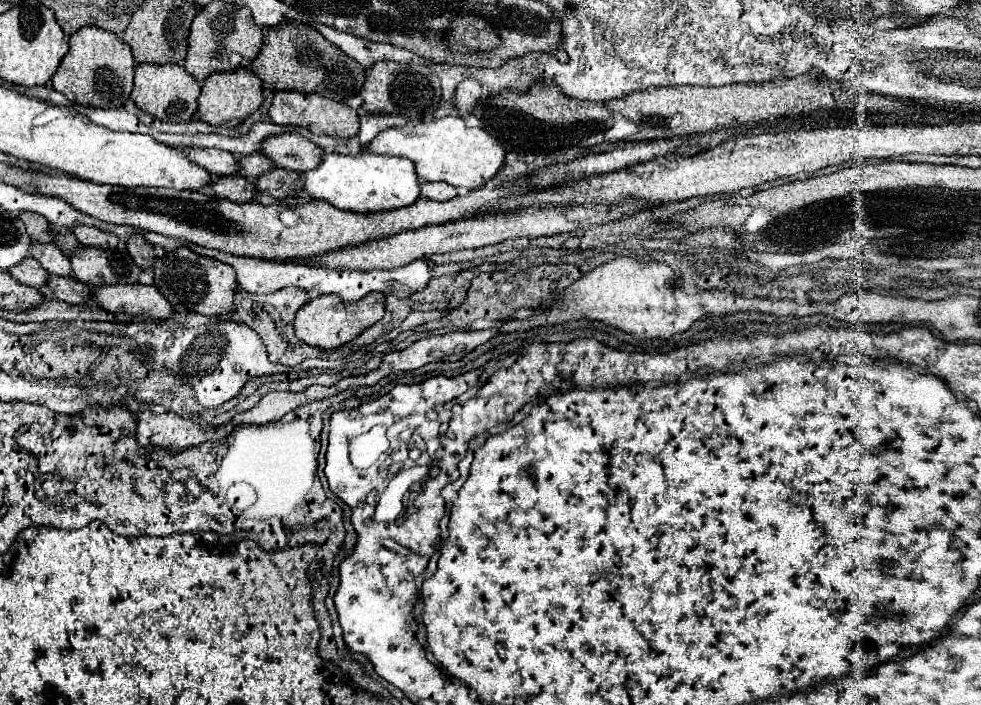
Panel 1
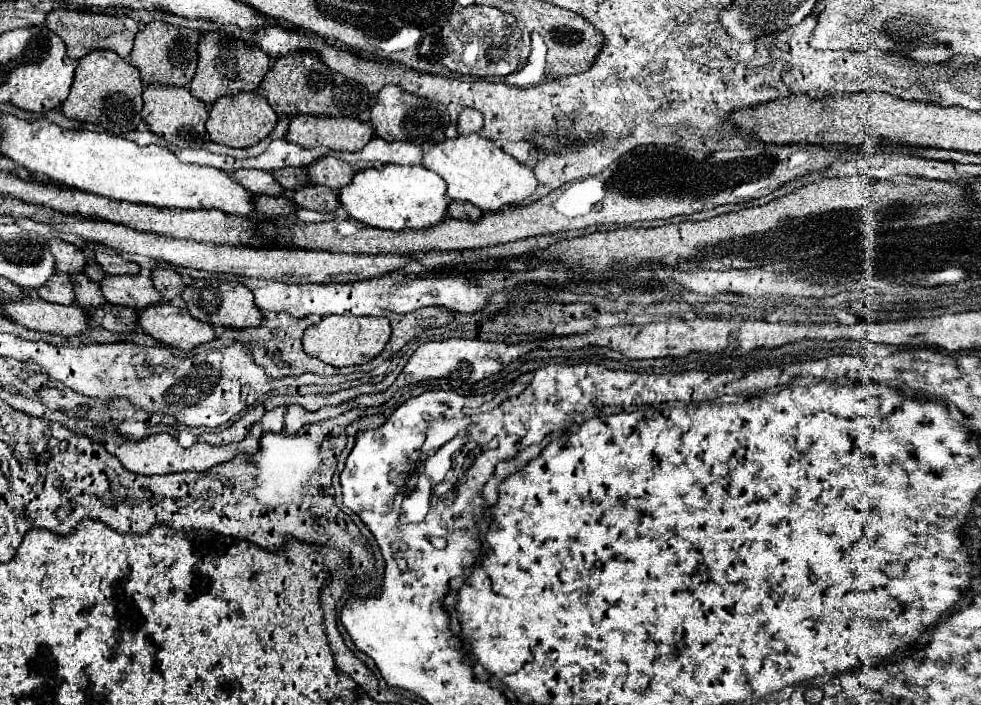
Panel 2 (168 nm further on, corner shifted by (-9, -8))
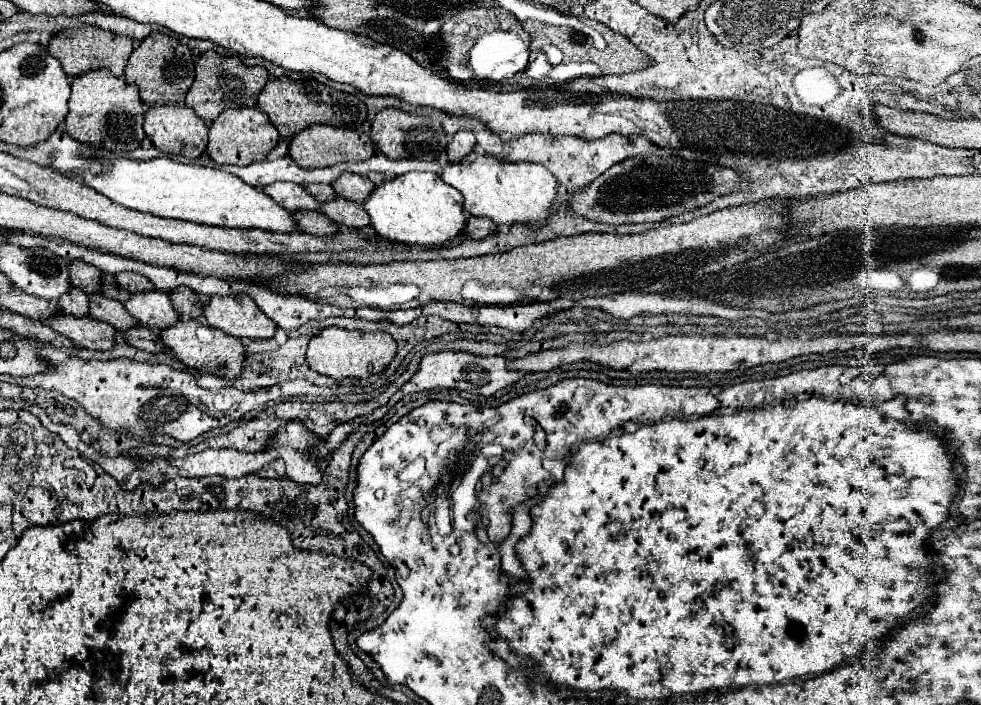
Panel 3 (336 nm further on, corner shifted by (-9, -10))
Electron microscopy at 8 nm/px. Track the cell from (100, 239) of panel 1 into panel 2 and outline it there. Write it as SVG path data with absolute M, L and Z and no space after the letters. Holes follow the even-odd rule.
M95 252L95 262L107 272L107 274L137 274L139 266L135 262L123 260L121 256L111 256L105 252Z

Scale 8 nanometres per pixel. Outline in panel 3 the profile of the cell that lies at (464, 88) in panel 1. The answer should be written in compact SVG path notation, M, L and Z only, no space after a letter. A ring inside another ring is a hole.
M457 132L451 140L451 144L447 146L447 160L455 162L457 158L463 158L465 154L469 154L475 146L475 134L473 132Z

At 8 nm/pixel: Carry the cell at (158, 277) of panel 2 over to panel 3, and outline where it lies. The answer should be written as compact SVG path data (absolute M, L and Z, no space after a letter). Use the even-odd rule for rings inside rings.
M185 286L183 288L177 288L175 292L171 292L169 298L173 302L173 308L183 318L199 318L199 316L203 316L203 302L189 288L185 288Z

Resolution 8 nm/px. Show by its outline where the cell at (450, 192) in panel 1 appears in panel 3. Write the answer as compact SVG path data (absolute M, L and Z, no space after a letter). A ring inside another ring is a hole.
M471 216L469 222L467 222L465 232L467 232L467 236L473 238L473 240L483 240L483 238L487 238L487 236L491 236L491 234L497 234L499 228L497 228L491 220L487 220L487 218L473 218L473 216Z

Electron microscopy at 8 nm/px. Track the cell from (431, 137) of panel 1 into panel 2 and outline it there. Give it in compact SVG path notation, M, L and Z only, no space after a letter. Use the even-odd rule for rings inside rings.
M461 134L453 140L435 142L423 152L421 164L437 172L447 182L447 196L451 200L471 202L483 212L497 212L503 206L513 206L529 198L537 186L533 170L503 152L493 140L479 134Z

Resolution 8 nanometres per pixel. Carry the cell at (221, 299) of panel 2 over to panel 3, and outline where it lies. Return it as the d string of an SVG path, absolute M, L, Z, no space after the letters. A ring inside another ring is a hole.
M247 294L237 296L211 296L203 308L209 326L219 328L235 338L265 340L273 338L275 324L259 312L257 304Z

